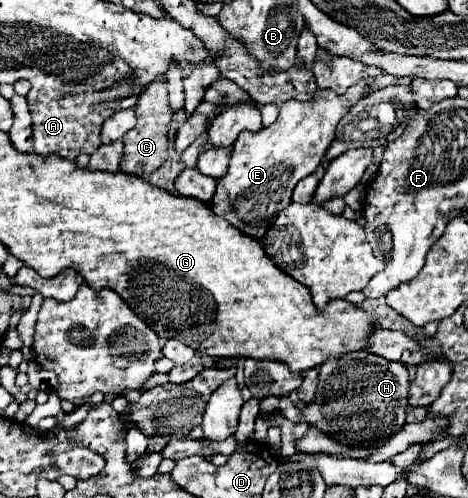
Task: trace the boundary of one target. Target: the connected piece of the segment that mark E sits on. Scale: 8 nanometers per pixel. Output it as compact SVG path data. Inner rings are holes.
M361 80L361 84L349 88L345 96L317 90L317 96L309 102L289 100L289 104L281 106L275 124L261 132L243 132L233 144L227 174L217 180L217 192L209 202L211 210L247 236L259 240L273 226L273 220L291 204L297 182L321 166L327 148L335 140L339 120L363 98L367 84L369 80Z

